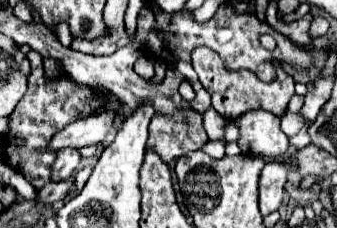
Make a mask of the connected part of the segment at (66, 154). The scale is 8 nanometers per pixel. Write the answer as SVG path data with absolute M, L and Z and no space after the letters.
M62 149L62 151L58 151L58 157L56 157L54 165L52 165L50 179L52 181L68 179L74 173L74 169L78 167L78 163L80 163L78 149Z

